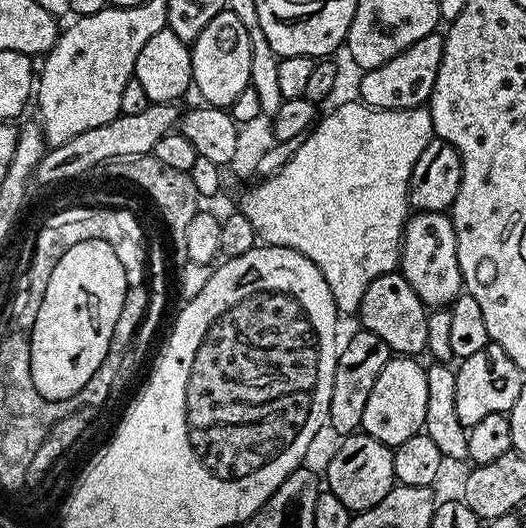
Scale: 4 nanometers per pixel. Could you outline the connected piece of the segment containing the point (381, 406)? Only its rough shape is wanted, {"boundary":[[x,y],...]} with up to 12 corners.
{"boundary":[[393,356],[365,404],[362,433],[397,447],[423,430],[424,363]]}

